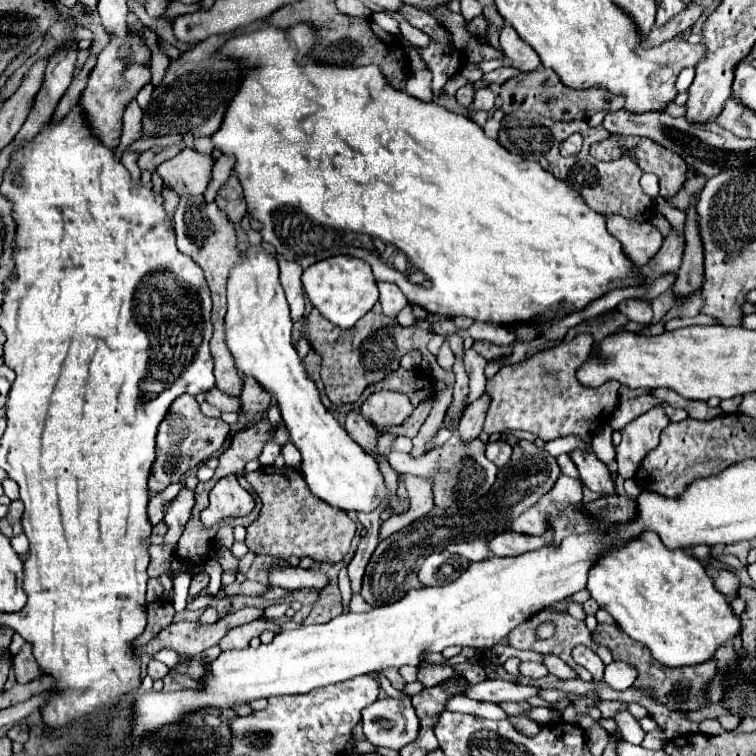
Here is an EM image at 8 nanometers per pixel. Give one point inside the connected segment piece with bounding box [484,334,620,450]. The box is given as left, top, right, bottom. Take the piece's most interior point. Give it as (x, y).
(541, 395)

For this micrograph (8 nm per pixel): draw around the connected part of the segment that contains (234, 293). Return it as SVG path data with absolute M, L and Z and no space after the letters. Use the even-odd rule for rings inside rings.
M268 252L242 256L228 274L226 346L238 370L256 378L278 402L290 440L302 452L302 476L314 496L346 512L372 512L380 506L390 514L404 514L406 506L384 484L376 460L322 406L316 384L308 378L292 346L290 308L278 278L278 260Z

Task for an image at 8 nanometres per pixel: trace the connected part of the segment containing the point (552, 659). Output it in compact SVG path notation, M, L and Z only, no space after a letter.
M546 654L544 660L542 660L542 664L544 664L544 666L548 668L548 672L554 674L554 676L560 676L560 678L574 678L574 676L576 676L576 672L570 670L570 668L568 668L562 660L558 660L556 656Z

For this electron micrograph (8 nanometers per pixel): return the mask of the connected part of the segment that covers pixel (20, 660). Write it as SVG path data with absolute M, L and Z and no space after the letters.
M24 644L20 648L20 652L16 656L12 656L12 664L14 664L14 676L16 676L18 684L26 684L26 682L32 682L42 676L42 670L38 668L38 664L32 656L30 644Z

